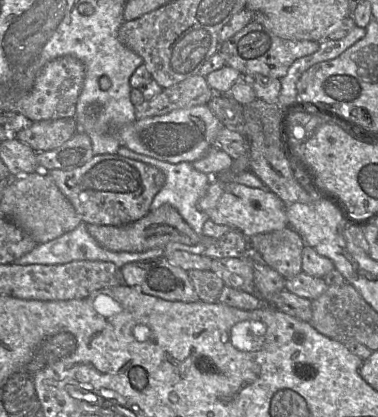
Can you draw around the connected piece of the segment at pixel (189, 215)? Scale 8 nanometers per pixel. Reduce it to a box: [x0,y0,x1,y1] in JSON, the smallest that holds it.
[117,146,210,237]

